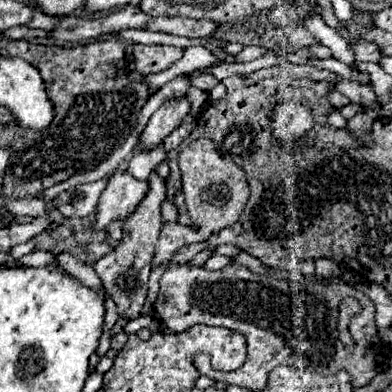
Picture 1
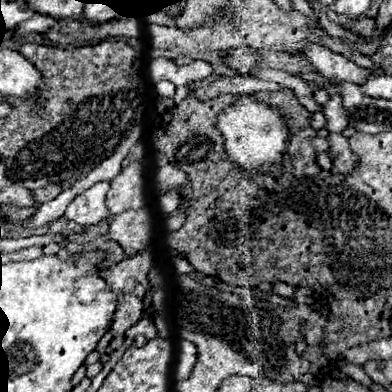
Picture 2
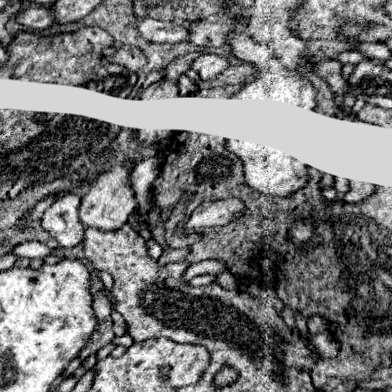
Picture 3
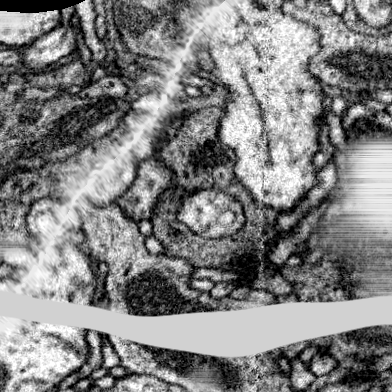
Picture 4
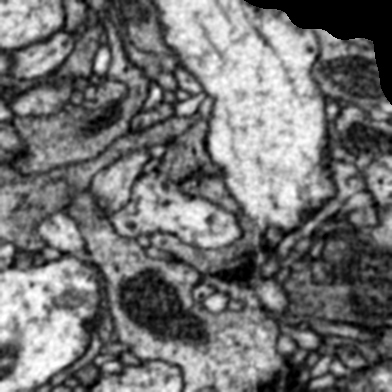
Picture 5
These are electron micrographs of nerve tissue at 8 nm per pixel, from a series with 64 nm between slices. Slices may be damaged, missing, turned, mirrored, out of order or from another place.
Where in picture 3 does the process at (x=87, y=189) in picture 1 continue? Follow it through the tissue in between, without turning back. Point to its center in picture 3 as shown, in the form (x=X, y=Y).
(x=62, y=222)

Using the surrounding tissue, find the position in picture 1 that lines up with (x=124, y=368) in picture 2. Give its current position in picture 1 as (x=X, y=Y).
(x=133, y=364)

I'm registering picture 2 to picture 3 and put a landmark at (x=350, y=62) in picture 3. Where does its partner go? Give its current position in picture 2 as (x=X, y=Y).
(x=336, y=86)

